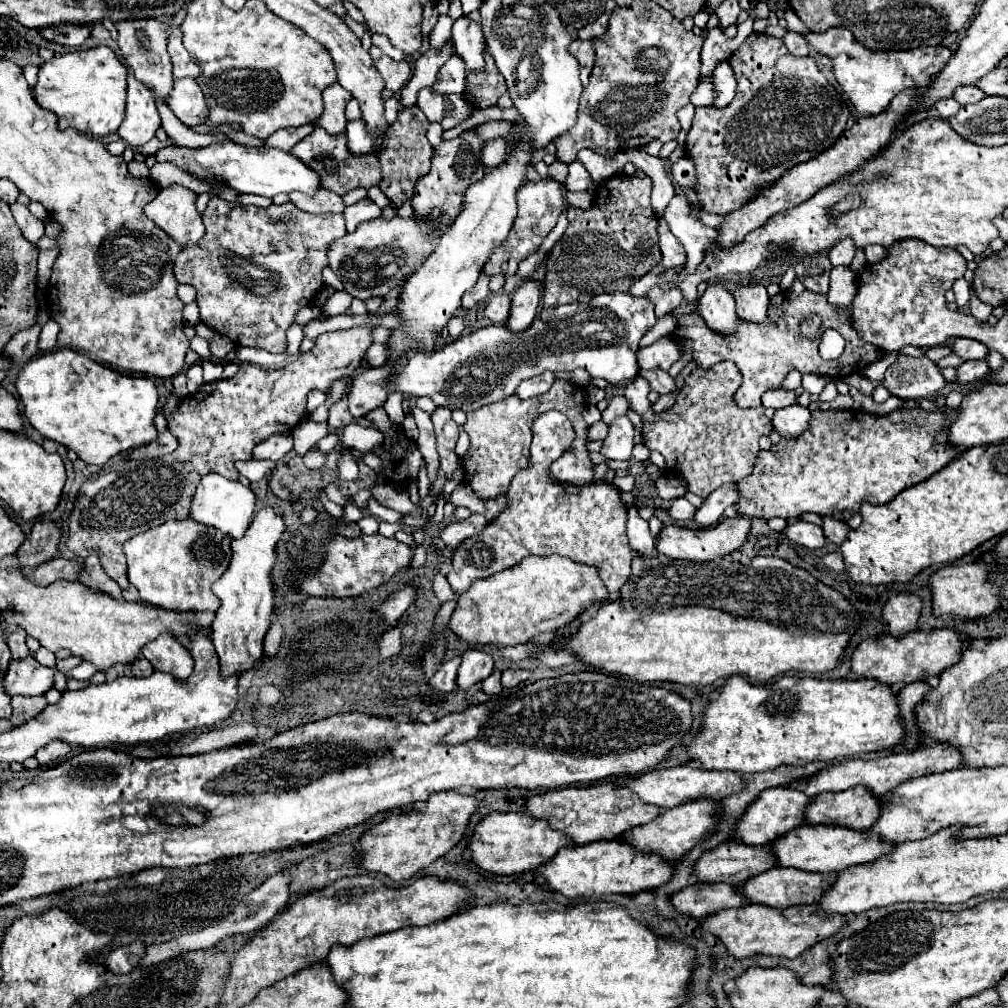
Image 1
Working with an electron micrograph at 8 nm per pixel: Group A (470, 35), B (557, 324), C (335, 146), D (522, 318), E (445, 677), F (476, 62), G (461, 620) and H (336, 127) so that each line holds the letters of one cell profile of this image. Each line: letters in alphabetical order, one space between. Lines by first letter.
A F
B
C
D
E
G
H

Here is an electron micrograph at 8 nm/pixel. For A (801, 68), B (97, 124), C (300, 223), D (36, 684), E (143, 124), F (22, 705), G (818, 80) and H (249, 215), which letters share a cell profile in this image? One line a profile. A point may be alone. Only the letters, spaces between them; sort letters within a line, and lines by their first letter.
A G
B
C H
D
E
F

